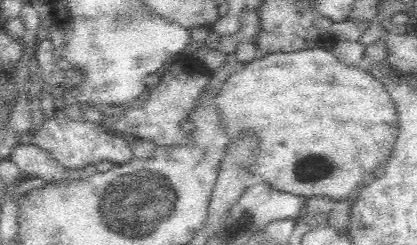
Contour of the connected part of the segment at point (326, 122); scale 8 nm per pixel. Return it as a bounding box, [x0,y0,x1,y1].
[214,48,398,202]

